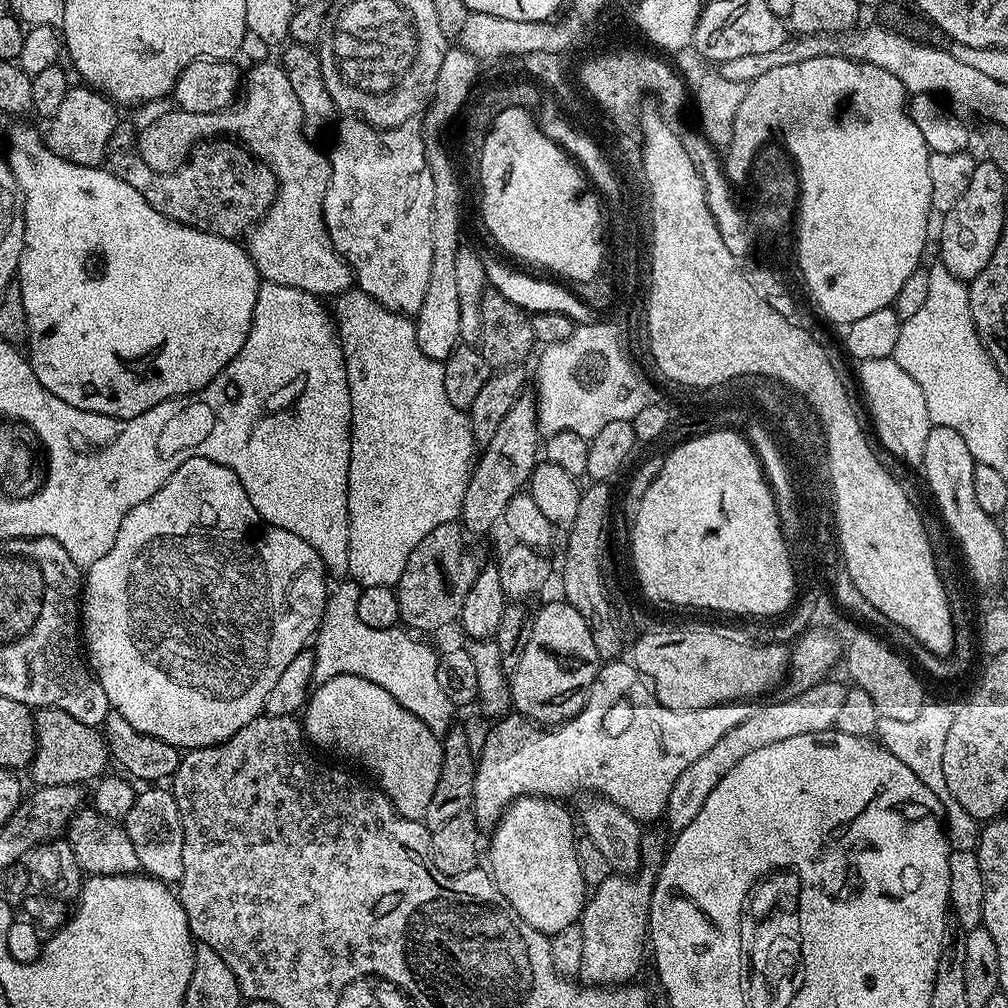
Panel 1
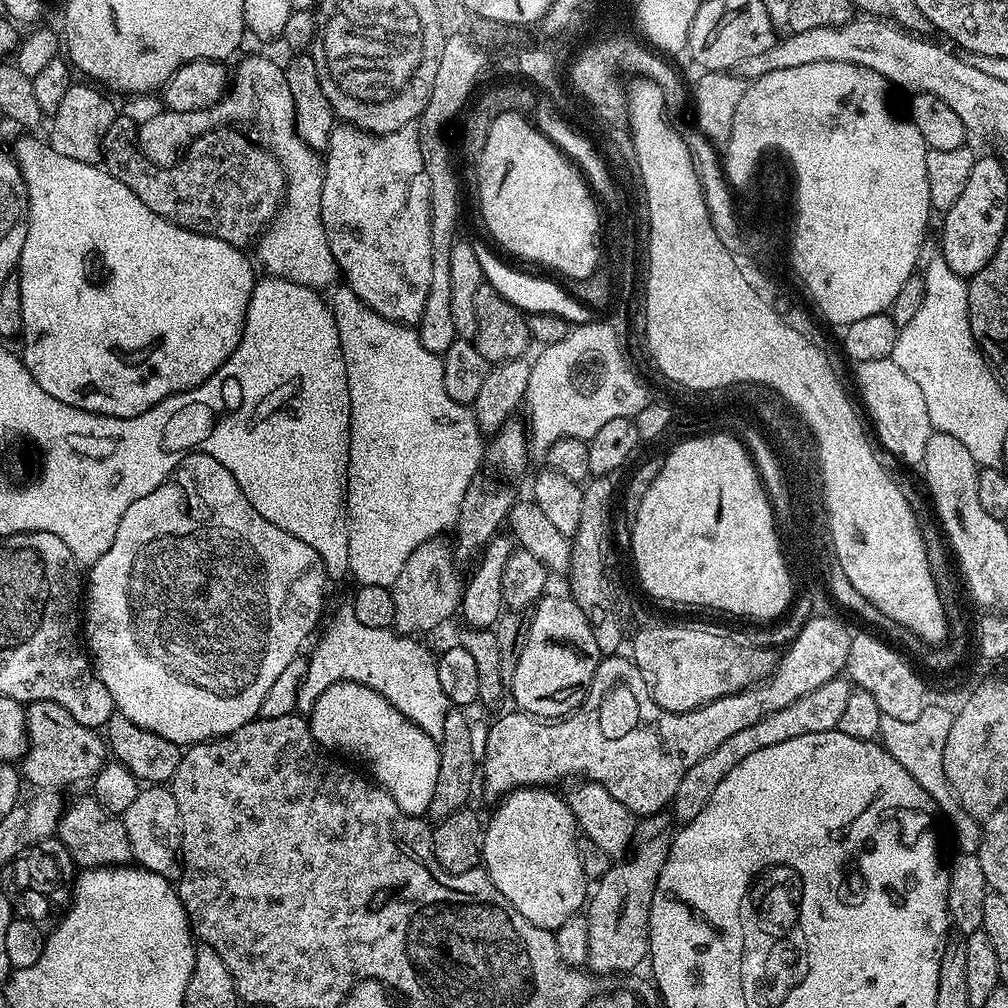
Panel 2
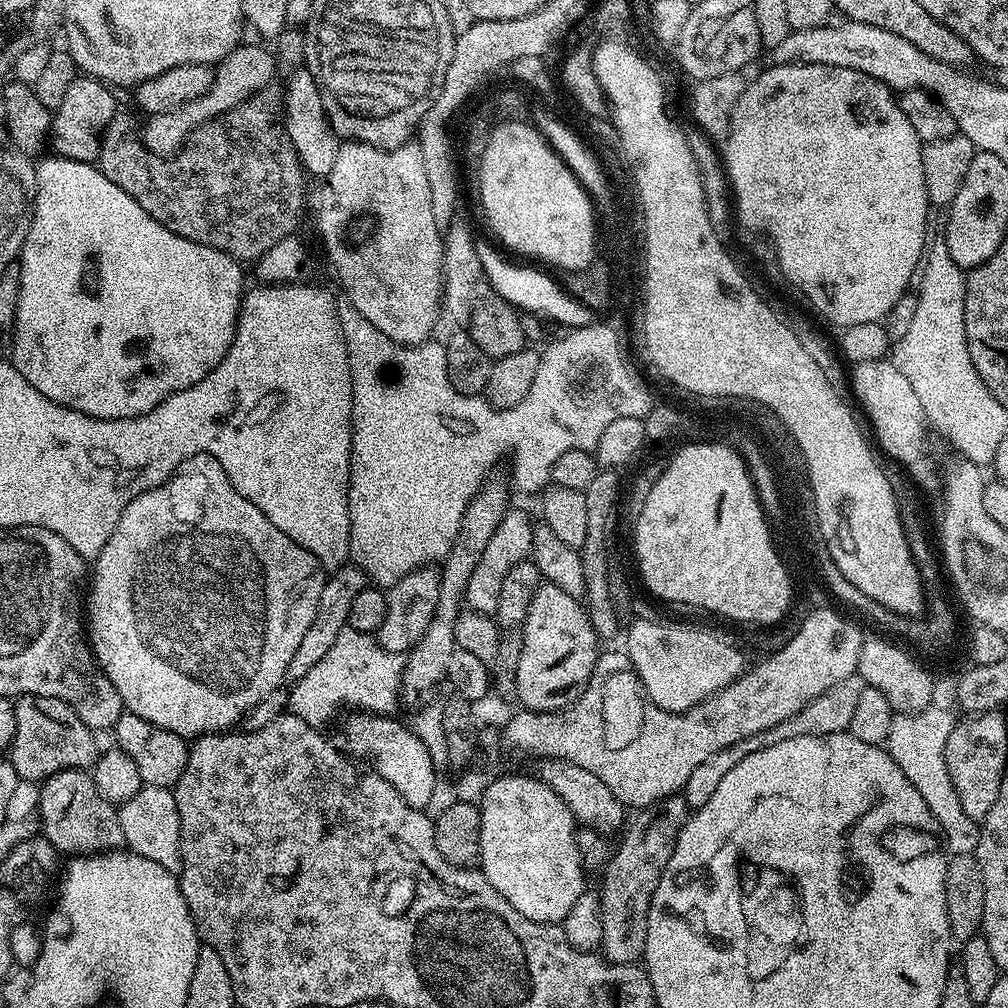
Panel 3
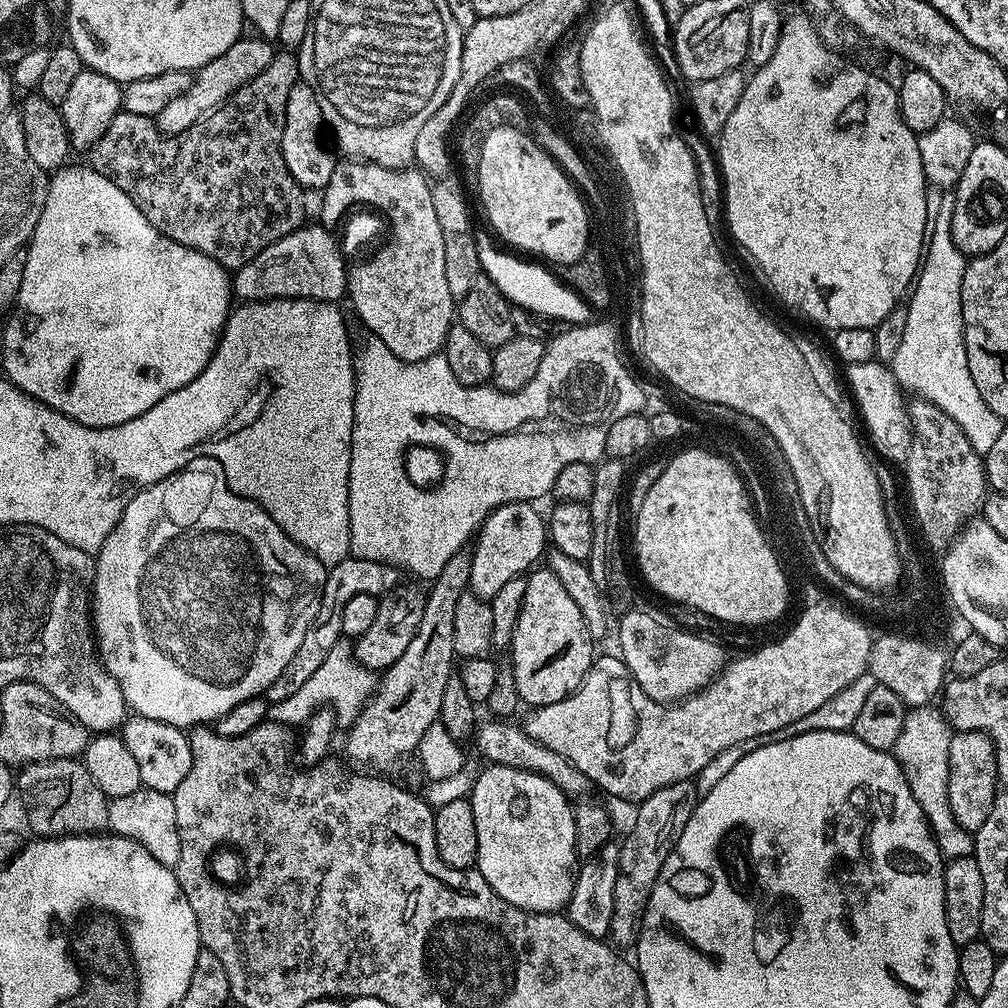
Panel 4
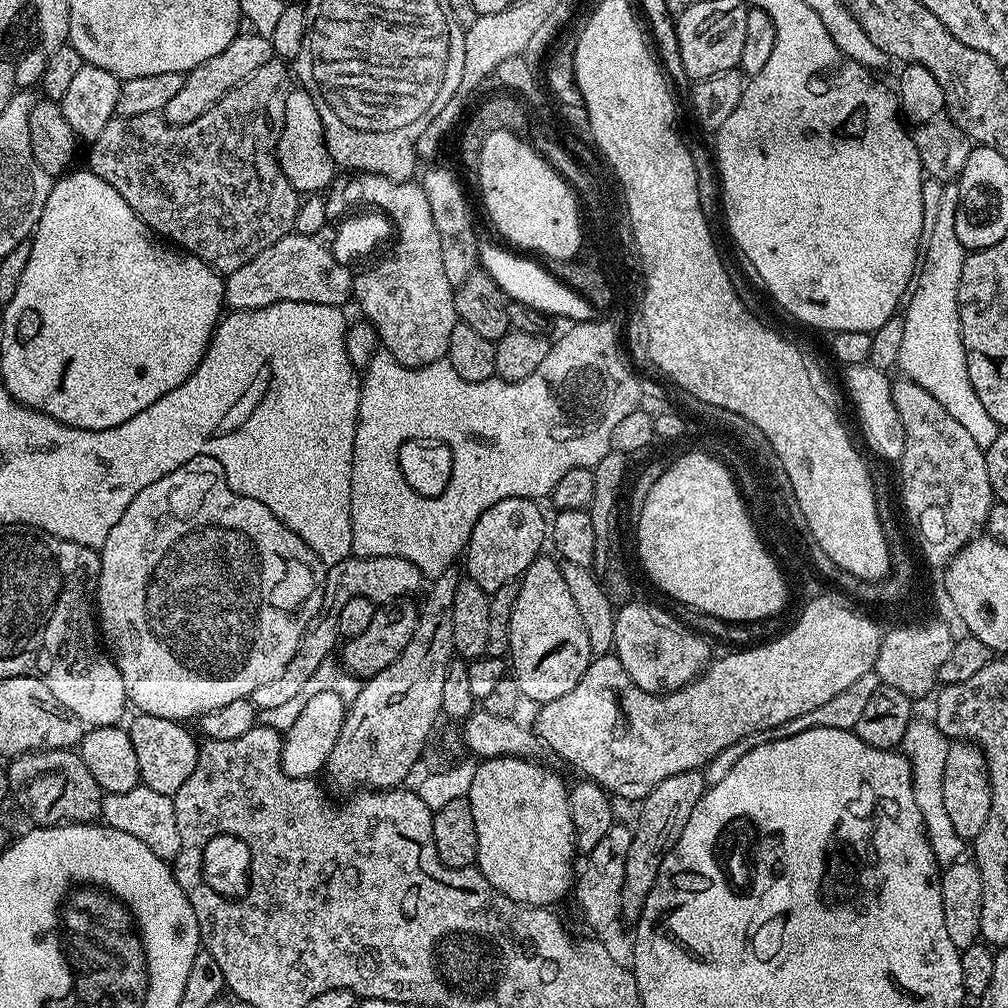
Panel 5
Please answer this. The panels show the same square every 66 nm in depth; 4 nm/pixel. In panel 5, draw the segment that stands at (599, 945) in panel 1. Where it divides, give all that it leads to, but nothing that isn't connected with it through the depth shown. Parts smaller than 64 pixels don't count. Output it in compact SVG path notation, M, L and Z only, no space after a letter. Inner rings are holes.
M703 771L683 772L666 778L666 782L658 782L654 790L644 797L636 824L632 828L630 850L626 850L626 866L622 882L622 900L620 911L625 917L639 917L640 907L650 894L650 886L654 886L654 878L658 878L658 870L664 861L664 853L669 852L678 842L690 814L694 814L694 806L704 796L706 785Z

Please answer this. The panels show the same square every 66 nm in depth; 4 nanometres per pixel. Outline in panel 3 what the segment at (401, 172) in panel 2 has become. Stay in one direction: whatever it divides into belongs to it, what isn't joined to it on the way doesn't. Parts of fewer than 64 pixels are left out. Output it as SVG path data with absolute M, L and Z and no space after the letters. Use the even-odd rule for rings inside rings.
M409 142L401 148L375 148L369 144L341 143L338 158L334 158L334 170L326 177L324 197L316 212L316 228L324 243L324 252L344 287L343 295L382 334L396 344L411 346L427 344L433 339L432 331L442 317L444 299L444 238L442 229L434 218L434 206L430 206L430 182L426 182L426 170L422 162L419 143ZM365 216L372 220L372 233L357 244L348 241L348 231L355 220Z

